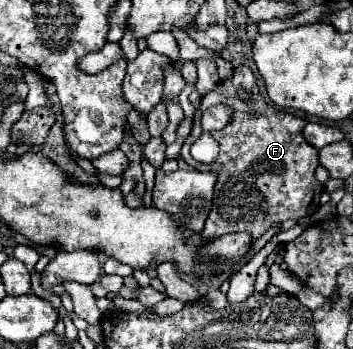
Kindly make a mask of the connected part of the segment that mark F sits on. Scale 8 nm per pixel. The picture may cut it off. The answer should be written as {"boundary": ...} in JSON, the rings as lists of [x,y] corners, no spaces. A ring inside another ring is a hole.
{"boundary":[[[248,65],[236,67],[232,79],[220,81],[216,85],[216,89],[202,99],[202,103],[200,103],[196,115],[194,115],[192,133],[184,141],[180,157],[190,167],[194,167],[198,171],[212,171],[212,173],[218,175],[216,187],[214,187],[212,209],[210,209],[210,215],[206,219],[204,231],[200,233],[204,239],[214,239],[214,237],[220,237],[220,235],[240,233],[240,231],[250,233],[252,239],[258,239],[258,237],[262,237],[276,223],[282,223],[286,219],[308,217],[308,215],[312,215],[316,211],[316,207],[320,205],[320,195],[324,191],[324,185],[318,183],[316,177],[314,177],[314,171],[318,167],[318,149],[314,149],[304,139],[304,135],[302,135],[304,125],[306,125],[306,119],[296,117],[296,115],[292,115],[288,111],[280,111],[272,103],[266,101],[266,97],[260,93],[258,81],[256,81],[256,77],[254,77],[254,73],[250,71]],[[238,87],[246,87],[248,91],[252,91],[252,103],[242,103],[238,99],[238,95],[236,95]],[[212,105],[226,105],[226,107],[230,107],[232,109],[232,117],[230,117],[230,123],[224,129],[210,133],[220,143],[220,155],[218,155],[218,159],[214,163],[210,163],[210,165],[202,165],[202,163],[196,163],[190,157],[190,145],[194,143],[194,133],[202,133],[202,129],[200,129],[200,117],[202,117],[202,113],[208,107],[212,107]]]}

